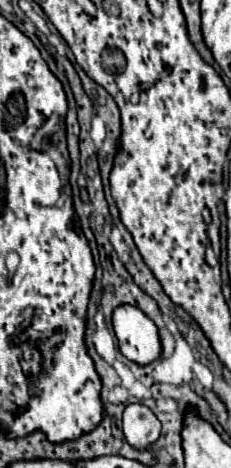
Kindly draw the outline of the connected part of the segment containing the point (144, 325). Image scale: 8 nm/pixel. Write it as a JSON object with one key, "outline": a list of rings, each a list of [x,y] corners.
{"outline":[[[122,305],[114,311],[112,323],[120,351],[126,359],[144,367],[162,355],[158,327],[140,309],[132,305]]]}

